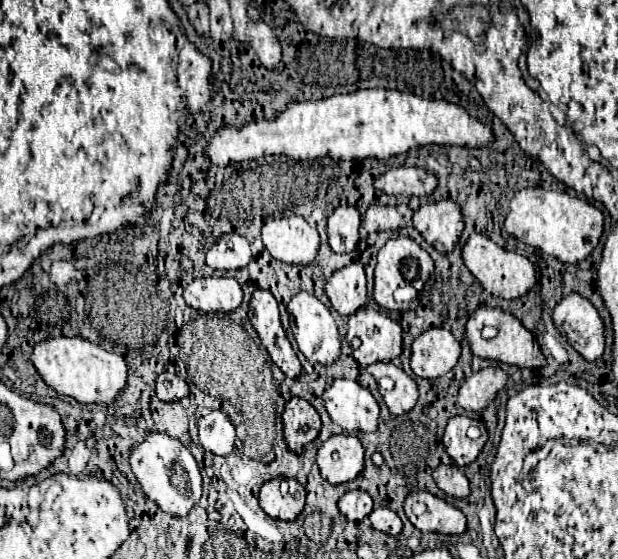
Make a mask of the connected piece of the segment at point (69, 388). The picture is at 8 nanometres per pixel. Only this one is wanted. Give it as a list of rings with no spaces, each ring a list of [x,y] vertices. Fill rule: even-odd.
[[[81,337],[47,339],[33,349],[33,365],[43,381],[59,395],[73,397],[79,403],[115,403],[127,387],[127,363],[123,357],[101,349]]]

